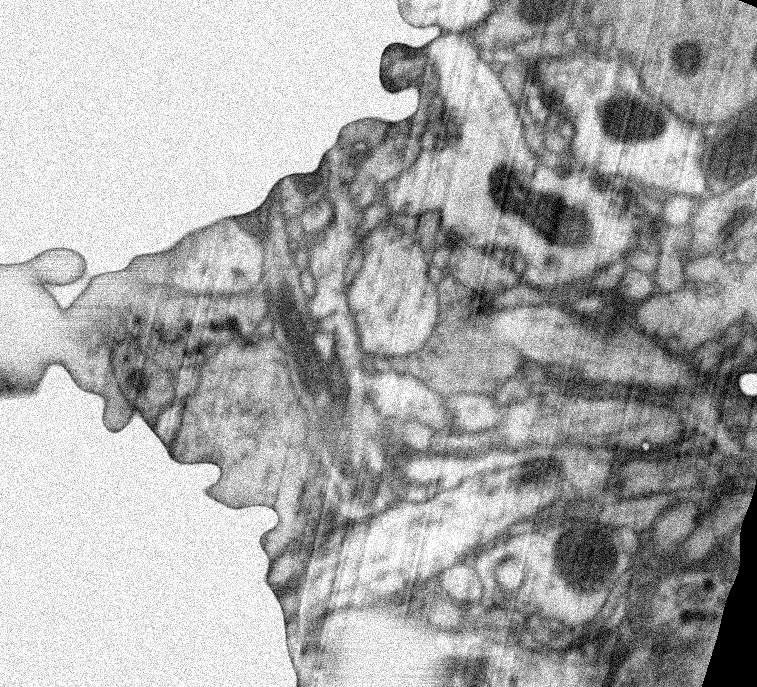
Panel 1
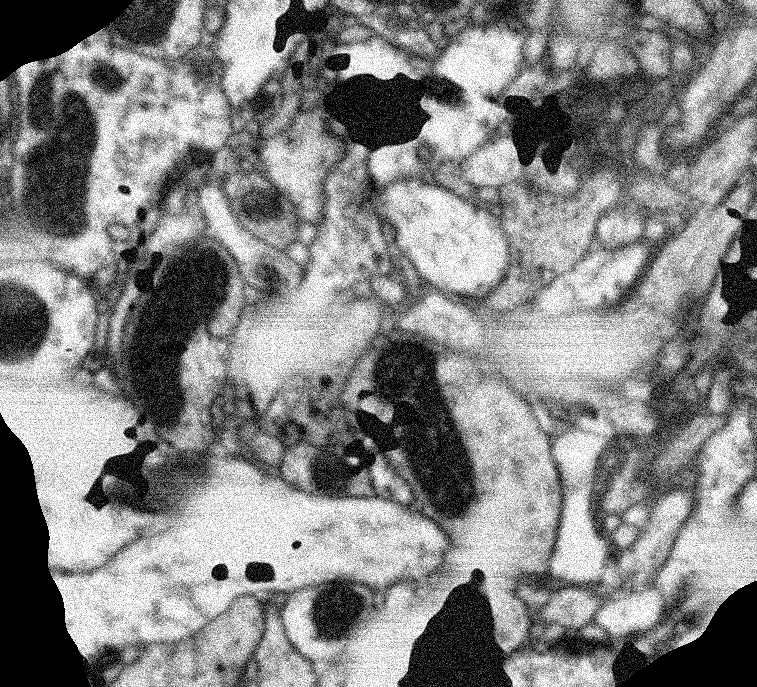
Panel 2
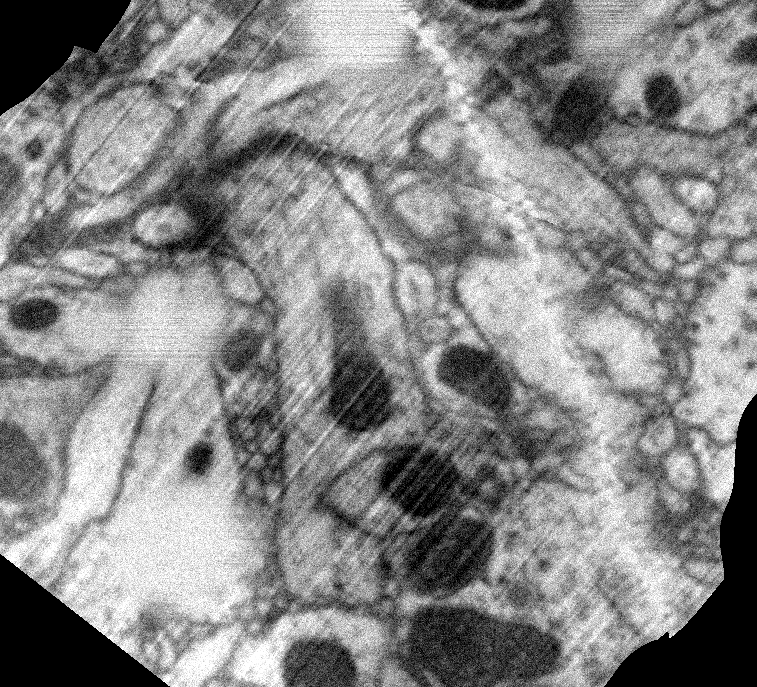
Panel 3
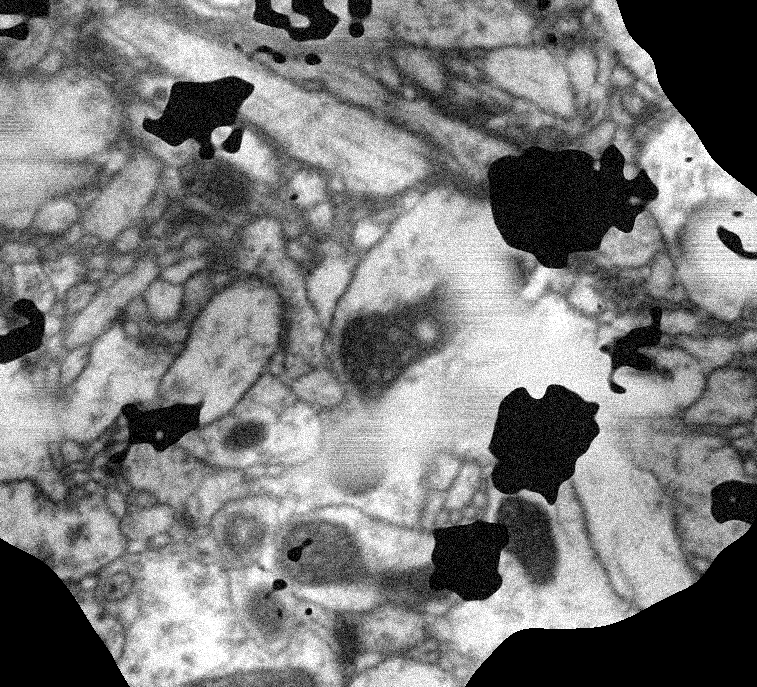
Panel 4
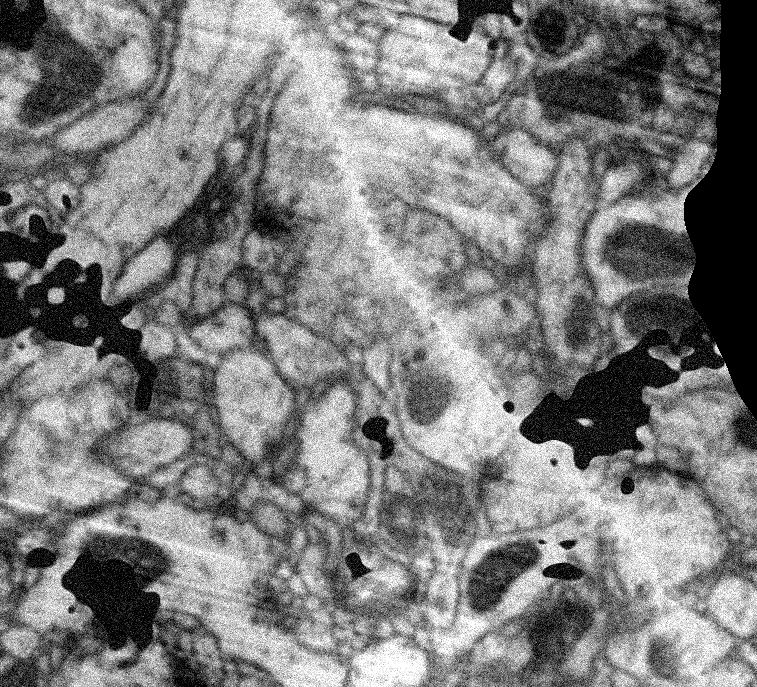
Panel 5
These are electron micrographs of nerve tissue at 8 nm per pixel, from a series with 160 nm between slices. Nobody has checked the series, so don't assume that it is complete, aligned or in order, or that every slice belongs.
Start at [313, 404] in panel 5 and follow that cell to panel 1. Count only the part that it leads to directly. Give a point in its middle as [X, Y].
[331, 260]

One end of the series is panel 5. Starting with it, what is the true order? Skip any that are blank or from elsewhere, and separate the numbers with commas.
5, 1, 2, 4, 3

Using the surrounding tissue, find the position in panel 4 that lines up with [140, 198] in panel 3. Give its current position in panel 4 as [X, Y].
[576, 261]

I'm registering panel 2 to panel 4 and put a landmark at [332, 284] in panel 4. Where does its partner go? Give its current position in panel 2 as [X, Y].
[463, 330]

